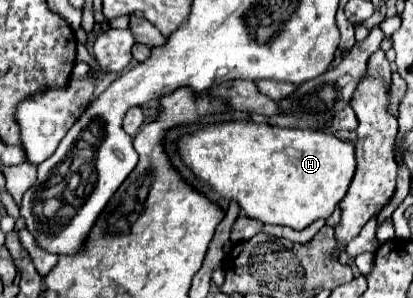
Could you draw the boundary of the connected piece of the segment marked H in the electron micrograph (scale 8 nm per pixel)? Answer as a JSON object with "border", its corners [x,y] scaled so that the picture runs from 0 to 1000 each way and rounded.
{"border":[[[554,403],[501,430],[477,430],[472,443],[429,463],[424,503],[492,624],[506,624],[521,651],[554,678],[574,678],[598,732],[637,752],[705,758],[714,772],[743,765],[768,732],[797,732],[806,698],[835,658],[860,577],[860,490],[850,477],[831,477],[787,443],[617,416],[608,403]]]}

